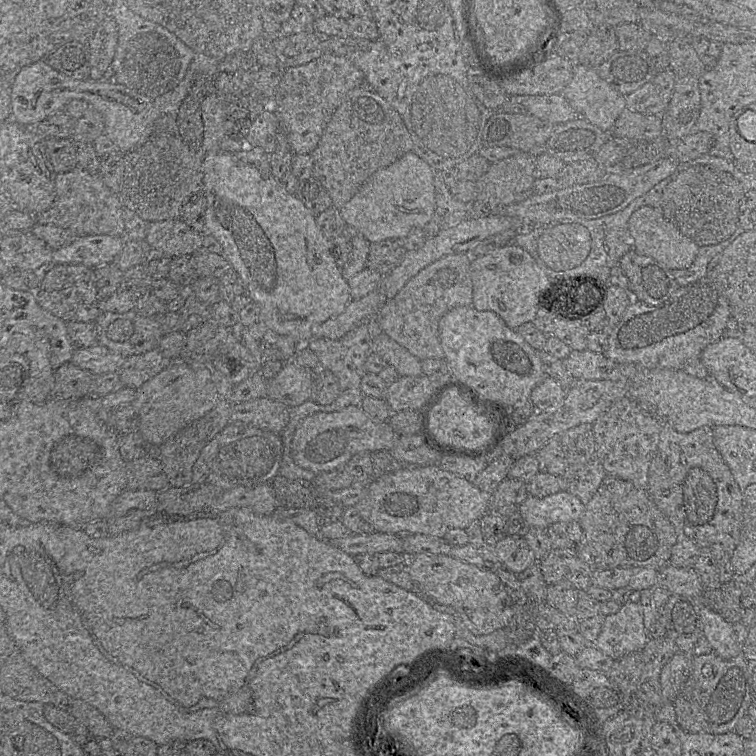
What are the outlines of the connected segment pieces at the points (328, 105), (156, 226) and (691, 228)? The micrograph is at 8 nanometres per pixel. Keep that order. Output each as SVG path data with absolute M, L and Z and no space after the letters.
M322 54L307 64L285 69L272 99L272 107L293 153L311 155L346 95L364 84L362 71L345 56Z
M180 219L148 223L146 243L171 258L191 256L203 248L203 234L194 231Z
M697 164L681 171L664 189L661 212L699 247L727 240L739 227L739 209L746 190L729 172Z

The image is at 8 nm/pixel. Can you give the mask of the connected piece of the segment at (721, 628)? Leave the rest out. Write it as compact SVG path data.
M703 604L701 619L703 636L707 639L715 654L725 660L731 660L742 654L742 645L735 638L732 624Z

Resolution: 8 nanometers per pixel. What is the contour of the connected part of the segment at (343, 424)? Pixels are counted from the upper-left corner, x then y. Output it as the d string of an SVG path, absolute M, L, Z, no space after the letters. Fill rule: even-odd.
M348 406L331 413L317 412L297 426L291 442L291 457L301 468L315 474L331 471L361 452L390 451L400 435L390 423L373 421L361 406Z

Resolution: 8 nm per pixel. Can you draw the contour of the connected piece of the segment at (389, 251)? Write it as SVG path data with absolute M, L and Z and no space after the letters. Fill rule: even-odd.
M387 239L372 243L367 258L367 267L385 276L402 262L406 252L403 240L400 239Z

